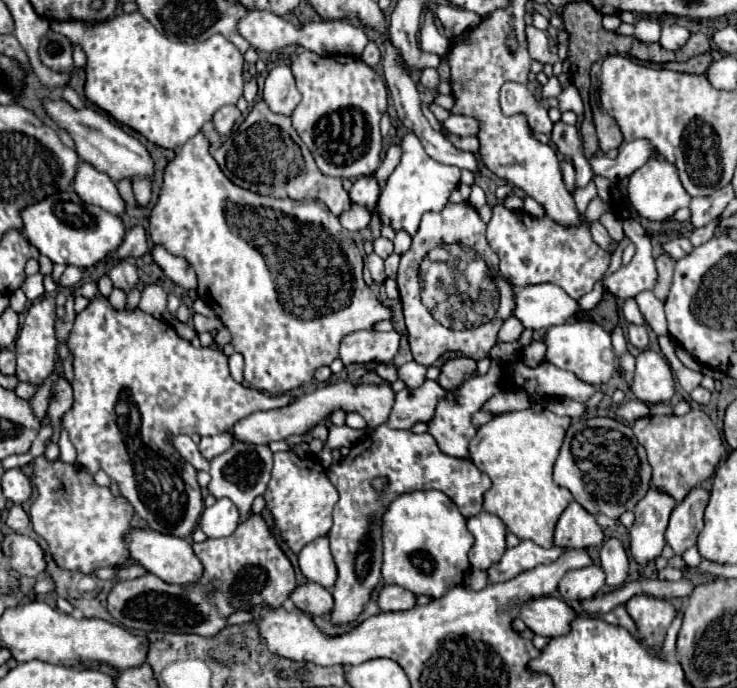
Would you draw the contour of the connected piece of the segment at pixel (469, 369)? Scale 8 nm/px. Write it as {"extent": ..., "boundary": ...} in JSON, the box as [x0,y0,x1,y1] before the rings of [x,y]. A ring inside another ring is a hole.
{"extent":[439,356,477,390],"boundary":[[[459,356],[459,358],[451,358],[441,366],[441,374],[439,374],[439,384],[447,390],[455,390],[461,386],[461,382],[475,374],[477,370],[477,362],[467,358],[467,356]]]}

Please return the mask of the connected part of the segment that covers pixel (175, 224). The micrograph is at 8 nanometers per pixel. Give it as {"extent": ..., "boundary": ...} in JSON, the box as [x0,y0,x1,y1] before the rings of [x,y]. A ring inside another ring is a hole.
{"extent":[149,132,393,394],"boundary":[[[199,132],[195,138],[185,142],[181,148],[175,150],[175,160],[171,160],[165,168],[165,182],[159,194],[159,202],[155,204],[151,218],[149,218],[149,236],[155,244],[163,244],[171,254],[187,258],[187,262],[195,268],[197,272],[197,292],[199,298],[205,300],[205,304],[221,318],[225,328],[231,332],[231,344],[235,346],[237,352],[243,354],[245,358],[245,380],[249,386],[267,392],[267,394],[283,394],[289,392],[313,378],[313,372],[319,366],[329,366],[337,358],[337,350],[341,344],[341,338],[347,336],[349,332],[355,330],[367,330],[379,320],[391,320],[393,310],[379,302],[379,298],[371,292],[371,288],[363,280],[363,258],[353,242],[353,238],[343,230],[339,218],[331,212],[327,212],[325,204],[319,204],[319,200],[291,200],[291,198],[275,198],[275,196],[261,196],[257,192],[239,188],[227,176],[221,172],[219,164],[215,158],[209,154],[209,142]]]}

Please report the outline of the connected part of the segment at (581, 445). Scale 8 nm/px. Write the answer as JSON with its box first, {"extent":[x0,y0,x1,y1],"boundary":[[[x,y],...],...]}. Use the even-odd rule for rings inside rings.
{"extent":[553,418,651,520],"boundary":[[[613,418],[573,420],[555,462],[553,480],[571,490],[573,498],[589,514],[601,512],[619,520],[621,514],[633,510],[651,488],[651,464],[647,464],[647,452],[639,440],[635,440],[629,426]]]}

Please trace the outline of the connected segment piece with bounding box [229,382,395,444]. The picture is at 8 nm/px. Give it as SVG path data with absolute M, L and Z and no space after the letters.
M347 382L327 384L327 386L317 388L311 394L301 396L299 400L291 402L285 408L267 410L267 412L253 412L251 416L239 420L229 432L239 442L269 444L273 440L285 440L291 434L303 434L303 432L311 430L315 424L325 420L325 416L331 414L337 408L343 408L345 412L351 412L351 410L359 412L367 420L367 428L377 428L377 426L387 422L387 414L391 412L393 398L395 398L395 394L393 394L393 390L387 384L381 384L381 386L351 386Z

